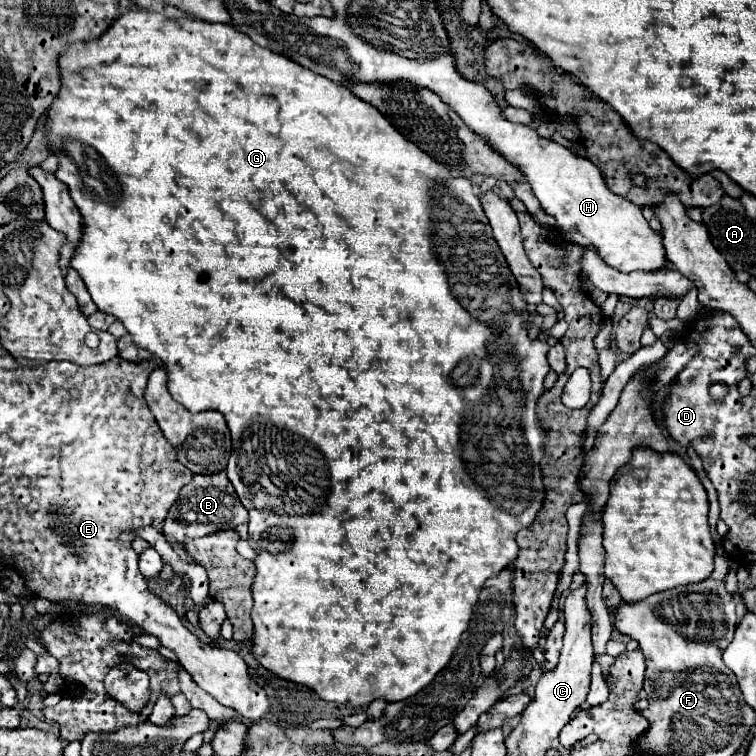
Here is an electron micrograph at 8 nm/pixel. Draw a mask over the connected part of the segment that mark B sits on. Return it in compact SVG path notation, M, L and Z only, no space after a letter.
M219 471L213 475L195 475L193 481L181 489L179 499L169 509L163 533L169 541L181 543L183 539L205 537L207 533L215 533L219 529L237 529L237 525L247 521L249 521L247 509L241 505L225 471Z

